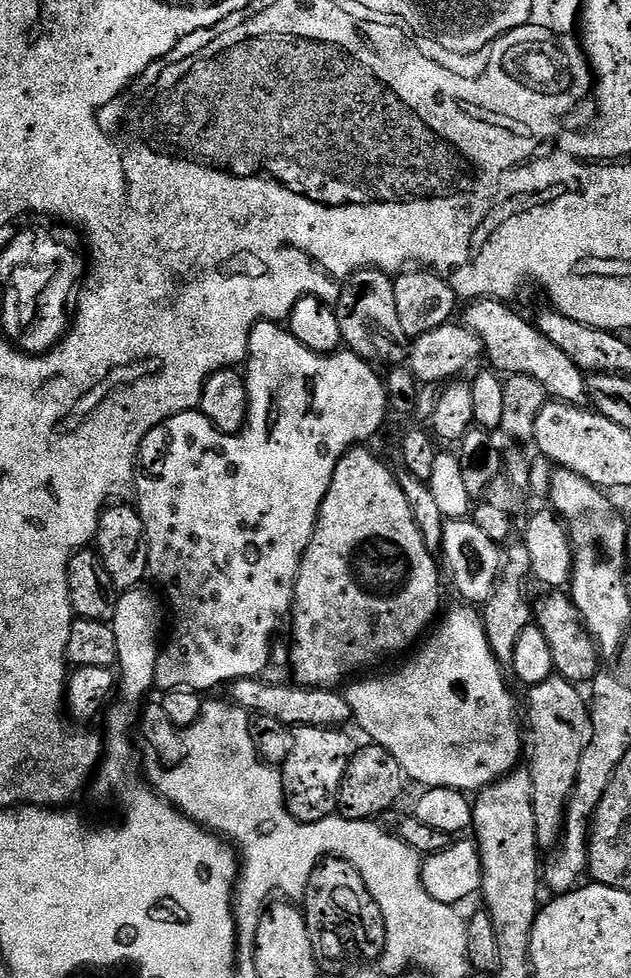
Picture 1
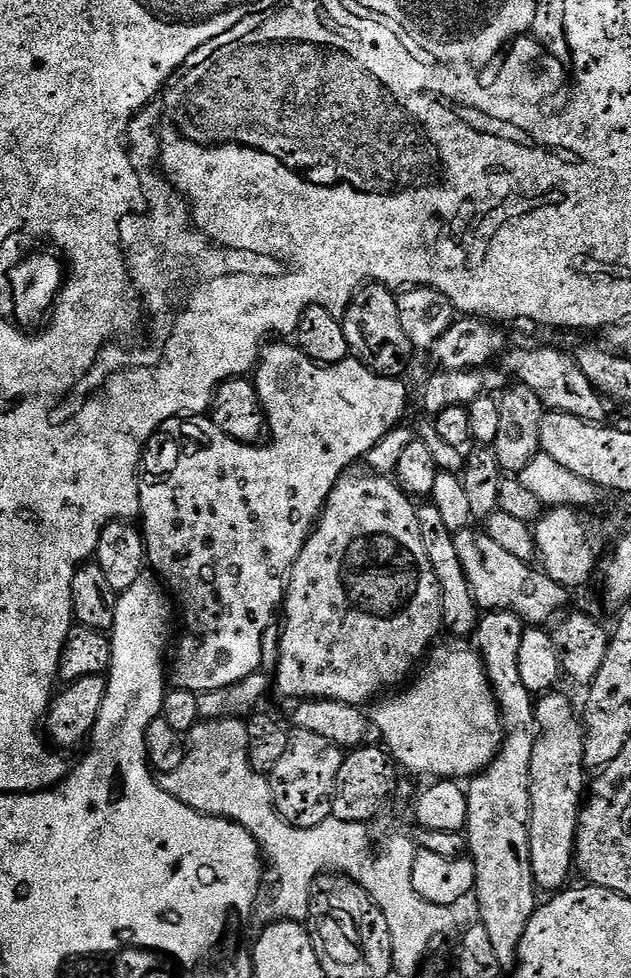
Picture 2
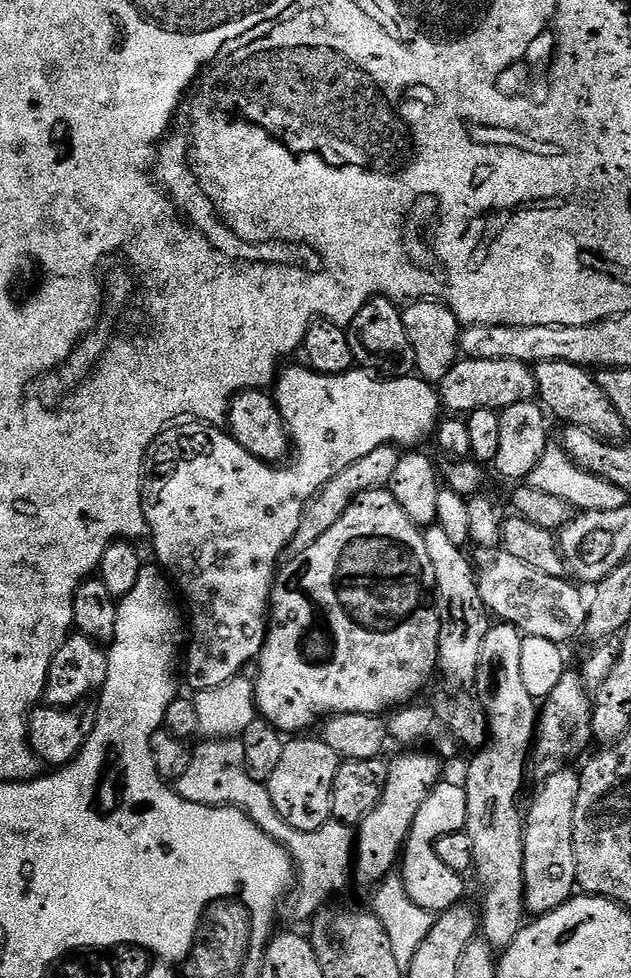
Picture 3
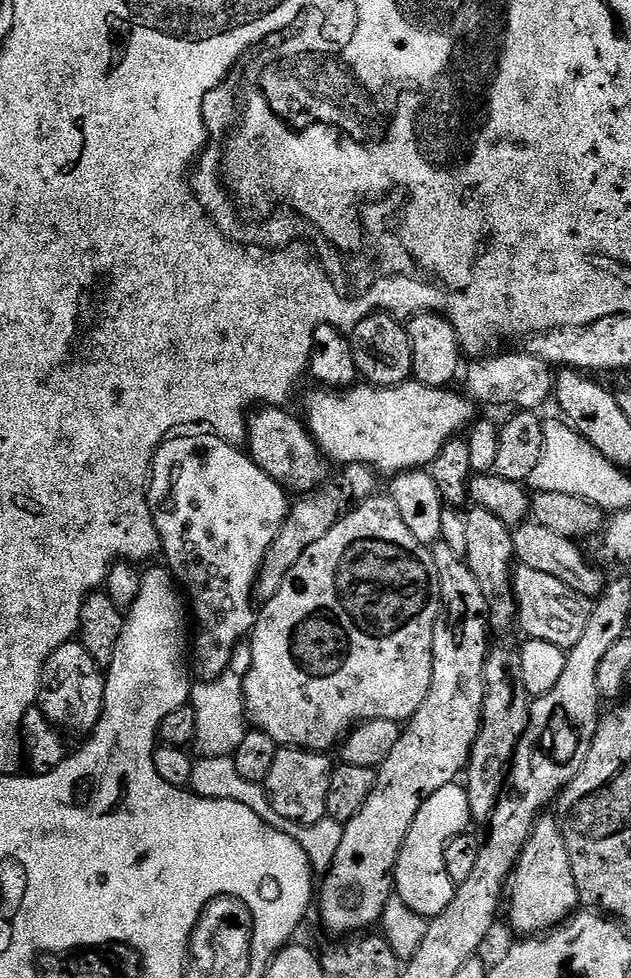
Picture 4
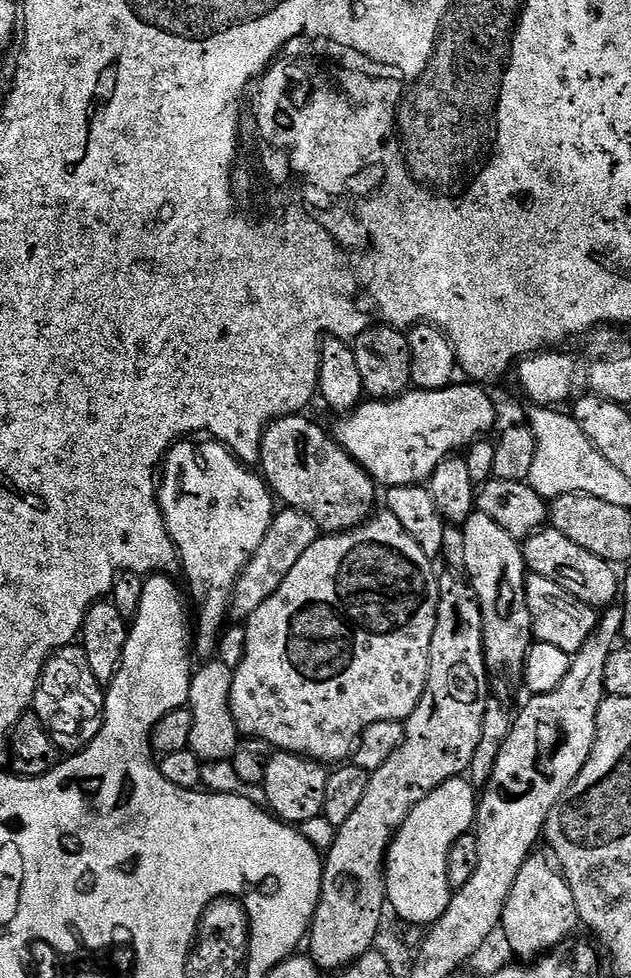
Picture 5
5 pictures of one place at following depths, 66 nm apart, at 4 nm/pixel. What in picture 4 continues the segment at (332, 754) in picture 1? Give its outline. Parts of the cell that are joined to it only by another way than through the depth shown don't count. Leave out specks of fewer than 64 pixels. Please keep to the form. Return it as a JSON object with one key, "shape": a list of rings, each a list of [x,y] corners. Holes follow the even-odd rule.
{"shape":[[[277,747],[274,766],[266,774],[263,789],[268,794],[274,814],[288,824],[316,824],[328,815],[326,798],[330,794],[330,778],[334,761],[331,755],[322,752],[308,752],[304,748]]]}

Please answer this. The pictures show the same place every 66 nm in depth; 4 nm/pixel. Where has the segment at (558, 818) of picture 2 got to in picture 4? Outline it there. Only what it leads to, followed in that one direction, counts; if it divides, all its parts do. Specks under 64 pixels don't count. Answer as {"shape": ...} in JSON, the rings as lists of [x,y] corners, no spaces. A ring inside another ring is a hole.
{"shape":[[[544,814],[536,820],[510,877],[509,896],[510,924],[520,936],[542,934],[557,927],[579,907],[579,892],[577,883],[574,882],[572,859],[566,850],[560,823],[553,815]]]}

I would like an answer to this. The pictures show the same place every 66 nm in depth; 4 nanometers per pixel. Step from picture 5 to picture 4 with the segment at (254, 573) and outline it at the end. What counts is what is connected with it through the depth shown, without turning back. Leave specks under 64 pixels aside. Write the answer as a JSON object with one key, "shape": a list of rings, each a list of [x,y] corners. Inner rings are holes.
{"shape":[[[350,464],[341,472],[344,473],[333,484],[331,482],[325,483],[319,490],[313,491],[310,498],[297,499],[300,501],[297,504],[295,501],[289,507],[288,517],[282,522],[274,542],[266,550],[264,561],[260,567],[260,575],[256,578],[254,592],[261,601],[269,600],[276,593],[278,586],[282,586],[282,578],[286,578],[290,566],[294,566],[294,562],[298,562],[298,558],[302,558],[305,550],[314,546],[314,542],[318,542],[318,538],[322,538],[336,525],[336,521],[342,515],[340,507],[343,504],[349,503],[348,505],[351,505],[353,502],[366,500],[373,495],[375,488],[372,487],[375,486],[378,476],[371,467]]]}

